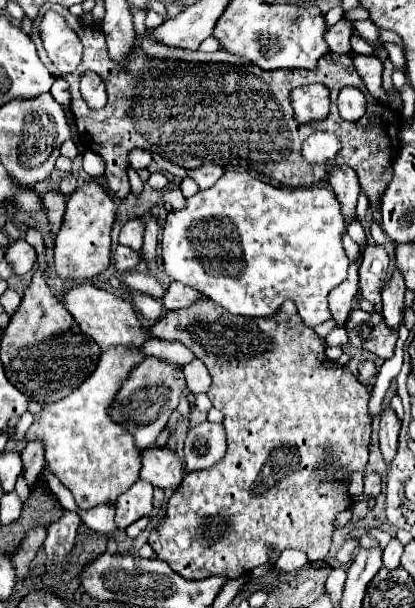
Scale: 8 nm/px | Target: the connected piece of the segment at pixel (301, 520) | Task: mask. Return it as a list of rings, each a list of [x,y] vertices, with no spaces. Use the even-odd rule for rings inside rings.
[[[205,299],[205,301],[193,303],[187,309],[165,313],[157,323],[153,323],[151,335],[169,339],[169,341],[181,341],[207,365],[207,369],[211,373],[211,387],[207,391],[207,397],[211,399],[213,407],[223,413],[223,417],[225,417],[223,427],[227,431],[225,459],[221,459],[217,465],[213,465],[205,471],[191,471],[181,481],[181,485],[175,489],[175,493],[171,495],[171,499],[167,503],[167,513],[165,513],[161,525],[157,525],[149,533],[149,545],[153,547],[157,557],[167,561],[173,571],[177,571],[179,575],[183,575],[187,579],[207,579],[213,575],[221,575],[227,579],[243,577],[247,571],[251,571],[259,565],[275,563],[283,549],[299,549],[309,555],[309,561],[323,561],[331,547],[331,535],[335,531],[337,513],[353,507],[353,499],[349,495],[349,475],[353,471],[363,473],[365,465],[367,465],[367,457],[369,457],[367,447],[369,447],[369,437],[371,437],[371,417],[367,413],[367,399],[369,399],[367,387],[363,383],[359,383],[357,377],[347,367],[333,369],[333,365],[327,361],[327,355],[325,355],[325,347],[327,347],[325,339],[319,337],[311,327],[305,327],[305,323],[301,323],[301,317],[297,315],[297,307],[293,307],[293,303],[289,303],[289,301],[285,301],[281,305],[281,311],[277,311],[275,315],[261,317],[261,319],[245,319],[239,315],[231,315],[229,311],[221,309],[211,299]]]

